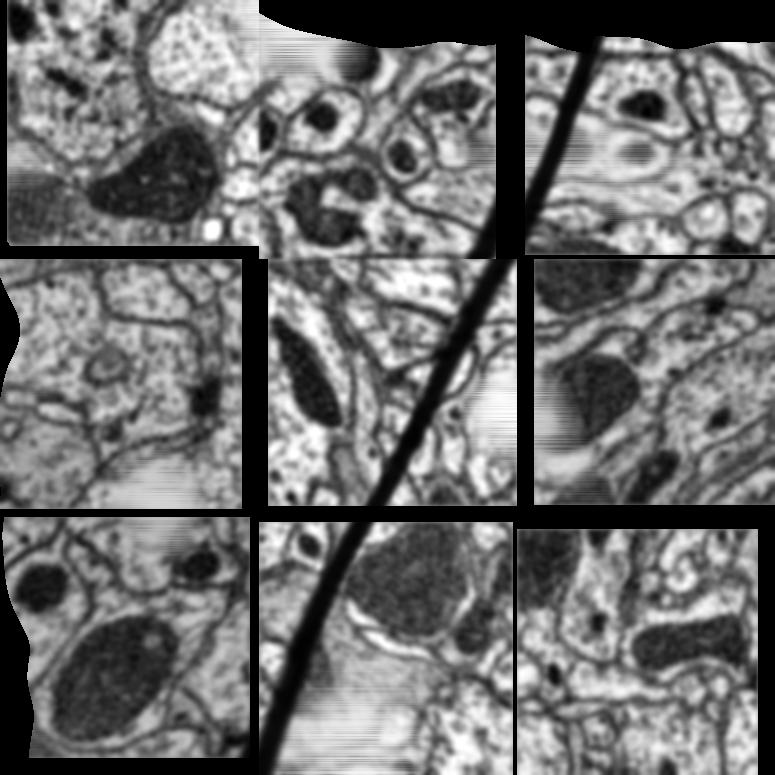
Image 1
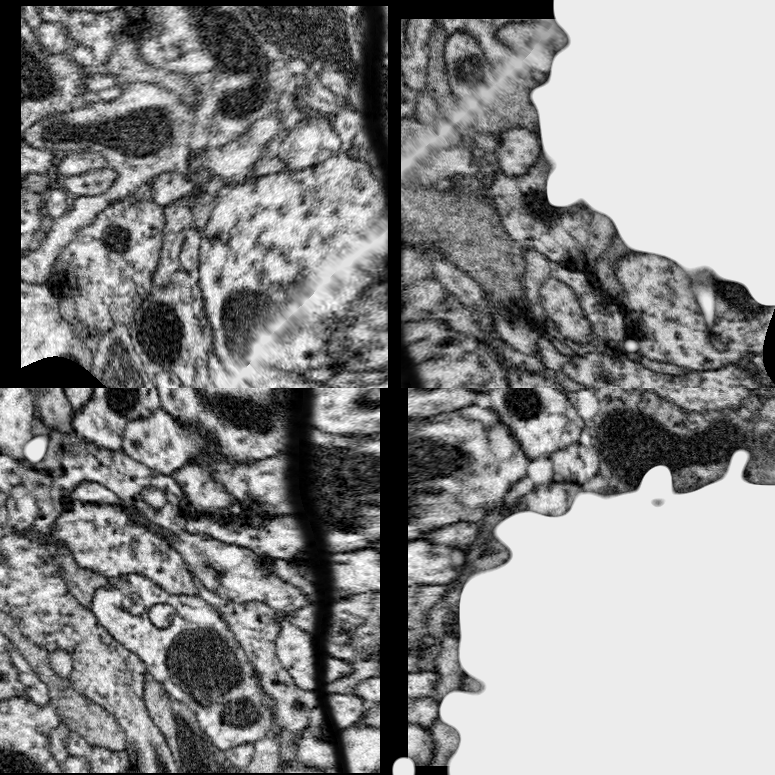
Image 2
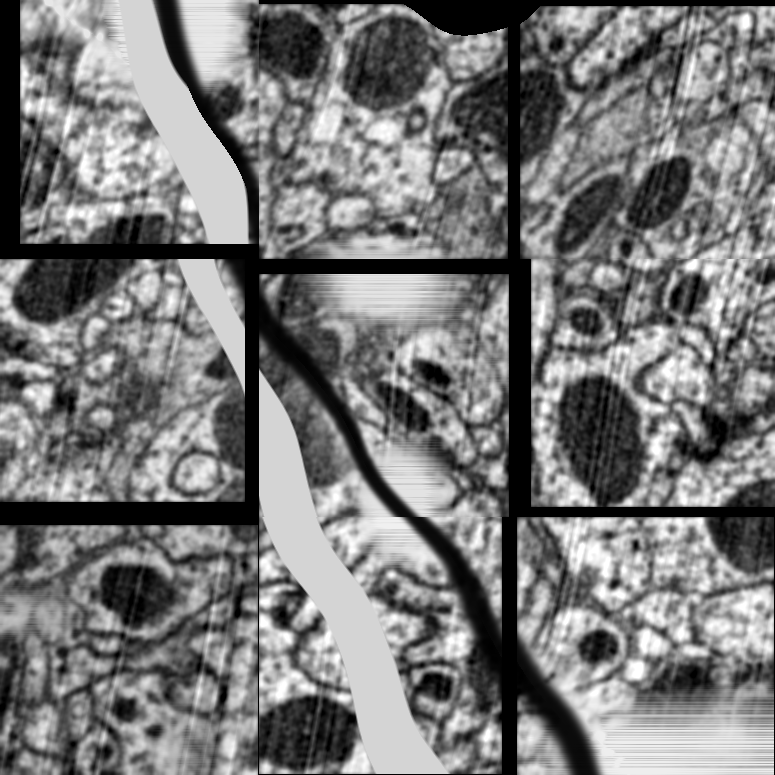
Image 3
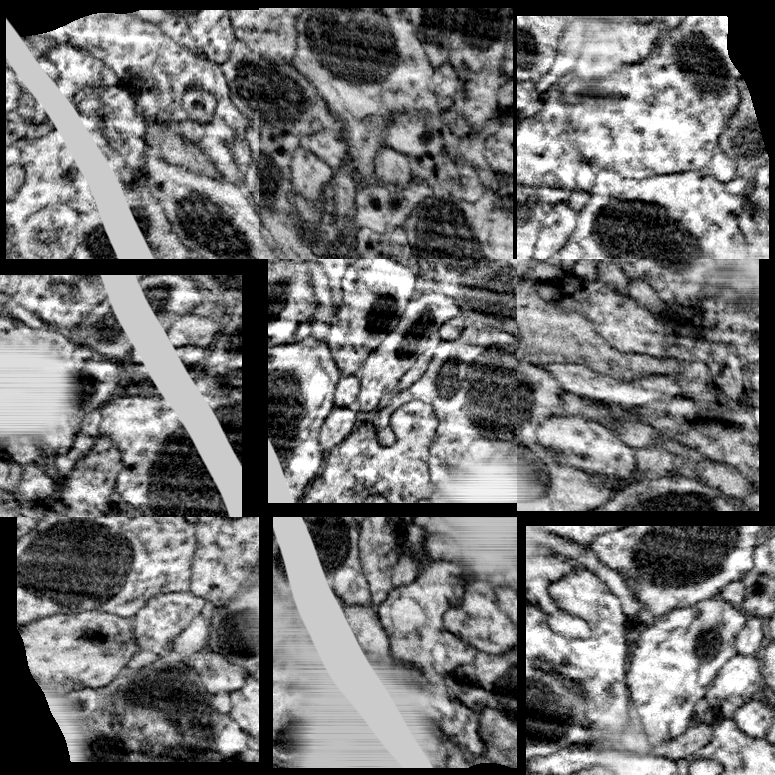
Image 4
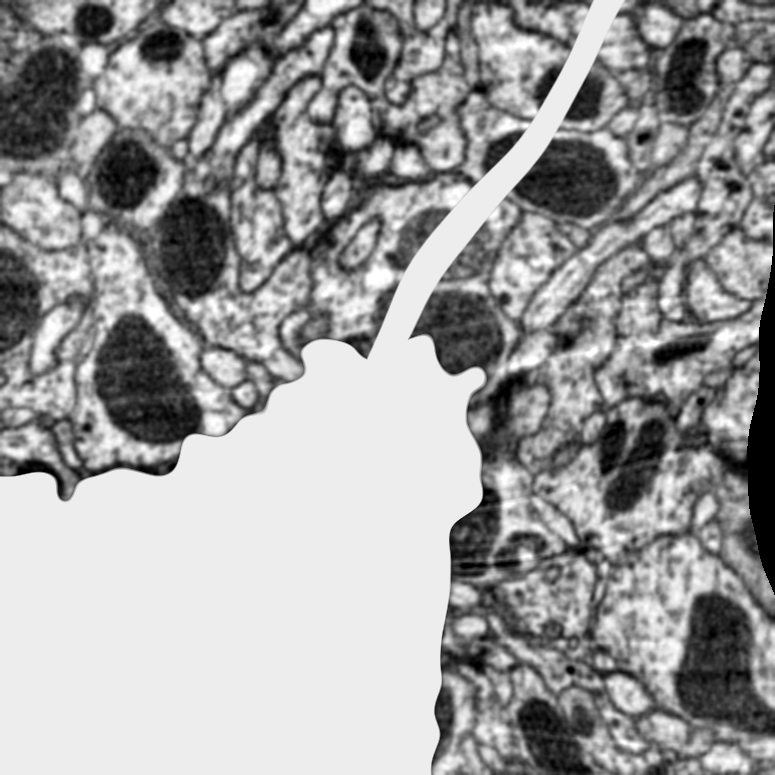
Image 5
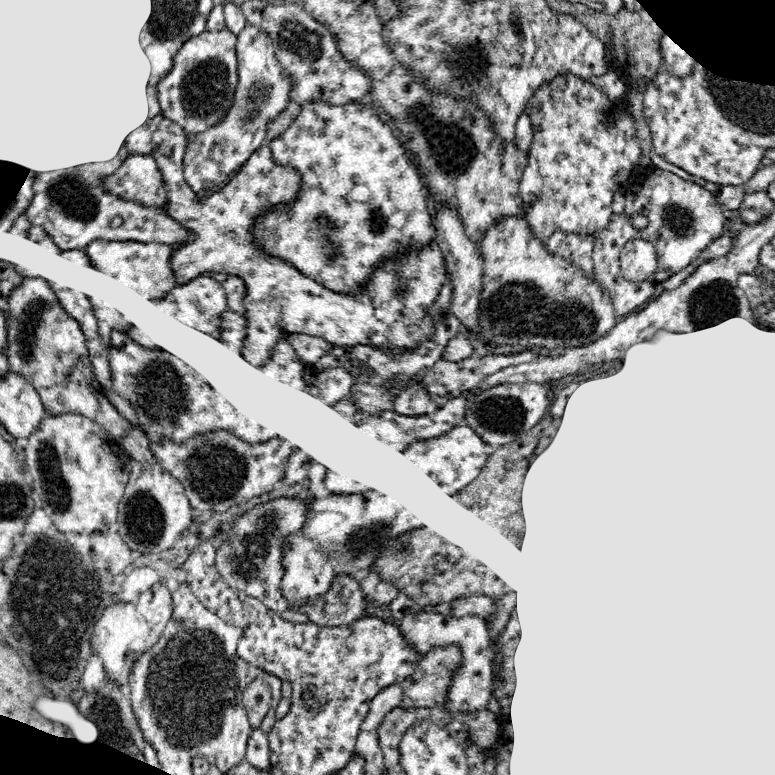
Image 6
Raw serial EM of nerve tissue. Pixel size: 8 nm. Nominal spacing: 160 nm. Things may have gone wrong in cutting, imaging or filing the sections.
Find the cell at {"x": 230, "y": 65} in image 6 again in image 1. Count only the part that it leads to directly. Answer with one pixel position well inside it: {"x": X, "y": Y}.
{"x": 634, "y": 91}

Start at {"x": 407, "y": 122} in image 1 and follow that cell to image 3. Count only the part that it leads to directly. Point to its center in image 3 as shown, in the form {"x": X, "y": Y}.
{"x": 437, "y": 682}

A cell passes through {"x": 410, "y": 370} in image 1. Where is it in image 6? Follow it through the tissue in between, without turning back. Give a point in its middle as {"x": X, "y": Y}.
{"x": 285, "y": 302}

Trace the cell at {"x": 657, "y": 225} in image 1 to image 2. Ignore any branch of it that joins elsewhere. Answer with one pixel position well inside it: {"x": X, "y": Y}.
{"x": 235, "y": 574}

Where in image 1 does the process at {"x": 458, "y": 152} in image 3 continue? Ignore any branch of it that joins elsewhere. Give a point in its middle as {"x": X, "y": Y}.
{"x": 398, "y": 719}

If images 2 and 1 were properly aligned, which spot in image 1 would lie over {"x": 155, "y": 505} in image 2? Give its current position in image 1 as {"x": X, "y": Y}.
{"x": 640, "y": 217}

